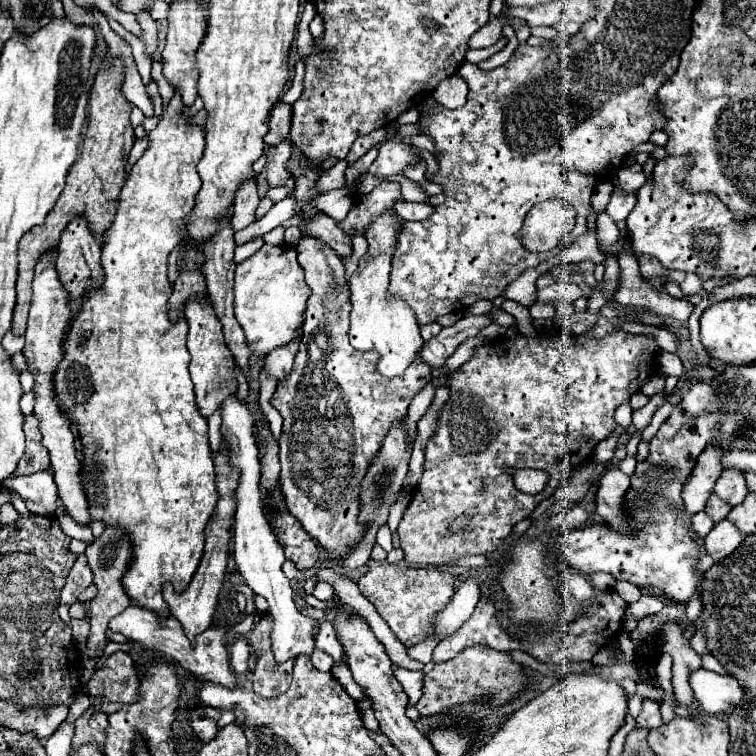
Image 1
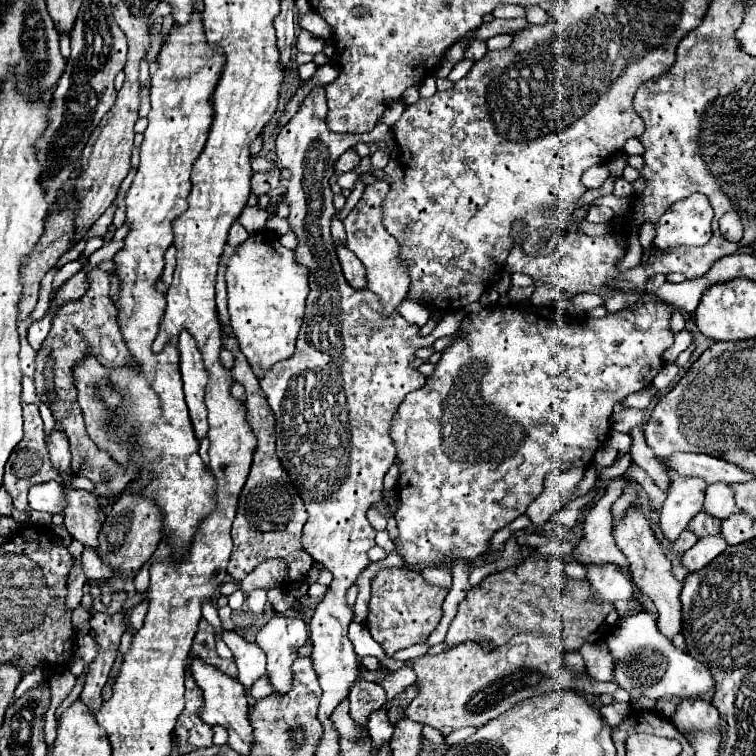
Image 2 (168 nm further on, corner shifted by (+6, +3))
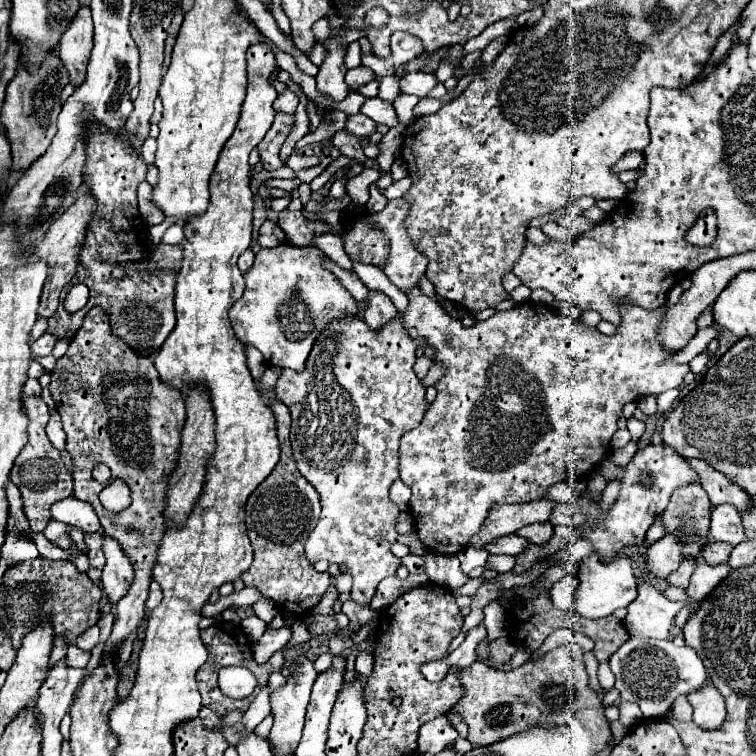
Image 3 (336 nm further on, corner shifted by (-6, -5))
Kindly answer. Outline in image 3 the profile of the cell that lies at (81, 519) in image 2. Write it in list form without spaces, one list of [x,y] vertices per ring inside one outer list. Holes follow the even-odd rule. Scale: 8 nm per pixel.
[[[104,532],[100,534],[102,534],[102,552],[106,556],[106,566],[102,568],[102,586],[110,602],[116,604],[122,596],[126,596],[134,576],[134,568],[126,552],[120,548],[118,540],[108,538]]]

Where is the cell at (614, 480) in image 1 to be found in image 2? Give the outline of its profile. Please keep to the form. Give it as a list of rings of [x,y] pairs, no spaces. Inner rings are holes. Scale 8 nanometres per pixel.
[[[628,508],[624,520],[614,528],[614,540],[624,556],[630,560],[630,576],[634,586],[648,596],[658,610],[658,628],[666,638],[680,632],[680,590],[682,584],[672,576],[672,564],[664,554],[664,548],[650,528],[650,522],[636,508]]]

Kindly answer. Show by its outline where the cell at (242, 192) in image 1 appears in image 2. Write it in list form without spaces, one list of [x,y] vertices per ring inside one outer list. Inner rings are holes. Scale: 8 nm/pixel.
[[[236,222],[232,228],[230,228],[230,236],[228,236],[228,244],[230,246],[234,246],[234,248],[238,248],[244,240],[248,238],[248,232]]]

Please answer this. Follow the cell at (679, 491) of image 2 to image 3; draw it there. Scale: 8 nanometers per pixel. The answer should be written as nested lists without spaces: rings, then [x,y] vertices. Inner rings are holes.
[[[674,532],[664,534],[658,542],[654,542],[648,548],[646,574],[652,574],[656,578],[666,578],[682,562],[682,550],[684,550],[684,544],[680,544]]]

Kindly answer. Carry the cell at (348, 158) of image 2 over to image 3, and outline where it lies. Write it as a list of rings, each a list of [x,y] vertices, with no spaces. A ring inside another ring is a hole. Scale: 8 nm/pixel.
[[[364,168],[358,176],[348,178],[346,182],[346,192],[356,204],[366,204],[368,202],[368,186],[380,178],[380,172],[376,168]]]

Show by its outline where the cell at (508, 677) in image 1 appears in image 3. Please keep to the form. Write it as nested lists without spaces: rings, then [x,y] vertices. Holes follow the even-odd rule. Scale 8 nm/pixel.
[[[576,644],[556,646],[544,658],[526,660],[512,670],[496,670],[482,662],[474,662],[458,670],[458,680],[464,688],[464,696],[448,710],[446,718],[452,720],[458,712],[468,724],[468,740],[474,746],[494,744],[534,724],[554,728],[564,724],[566,718],[576,718],[594,734],[596,750],[612,740],[610,724],[604,718],[604,706],[588,686],[582,650]]]

